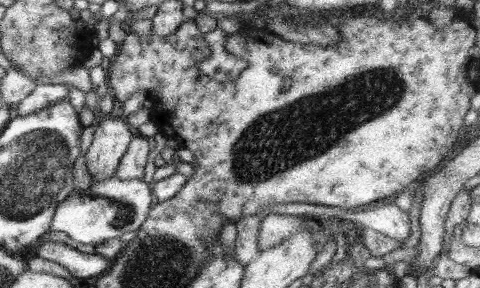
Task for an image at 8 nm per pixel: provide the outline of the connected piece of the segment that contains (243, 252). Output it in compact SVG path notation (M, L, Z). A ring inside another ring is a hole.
M251 214L239 218L235 221L237 229L237 237L235 240L234 257L245 267L258 255L261 251L257 243L257 234L259 234L259 226L261 223L259 214Z

